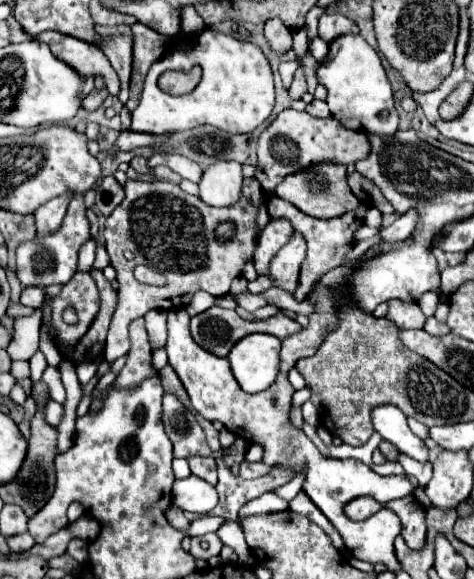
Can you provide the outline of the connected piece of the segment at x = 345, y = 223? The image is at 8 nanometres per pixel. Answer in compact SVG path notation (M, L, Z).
M272 196L272 198L268 200L268 214L270 214L270 218L284 218L284 220L288 220L288 222L292 224L294 232L302 234L304 240L306 240L308 250L306 250L306 258L304 258L304 262L302 262L302 266L300 266L298 288L296 288L296 292L294 292L294 298L296 298L298 302L302 302L302 300L306 298L306 294L312 290L312 286L314 286L314 282L318 280L318 276L320 276L322 272L328 272L328 270L336 268L336 266L344 260L344 254L346 254L348 250L352 250L354 232L356 232L358 226L362 226L362 222L364 222L366 204L358 206L358 210L348 212L348 214L344 214L344 216L338 216L338 218L332 218L332 220L318 220L318 218L310 218L310 216L306 216L304 212L296 210L290 202L284 202L284 200Z

